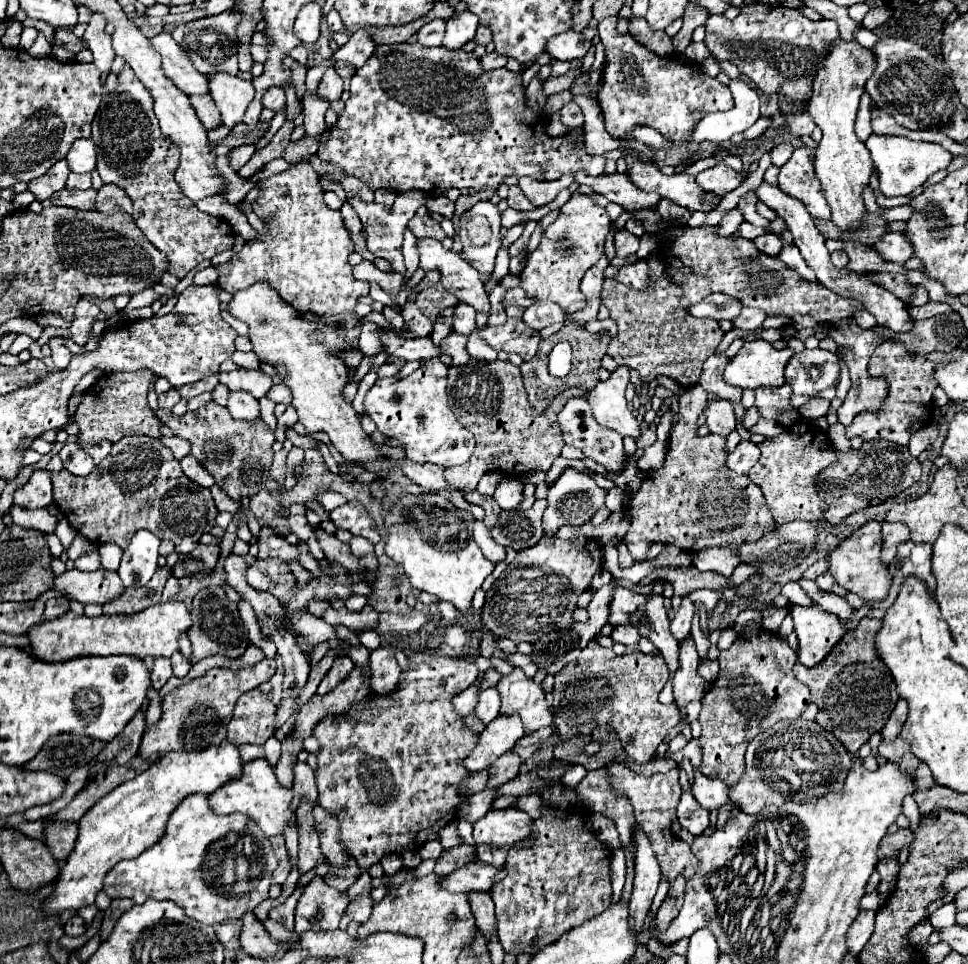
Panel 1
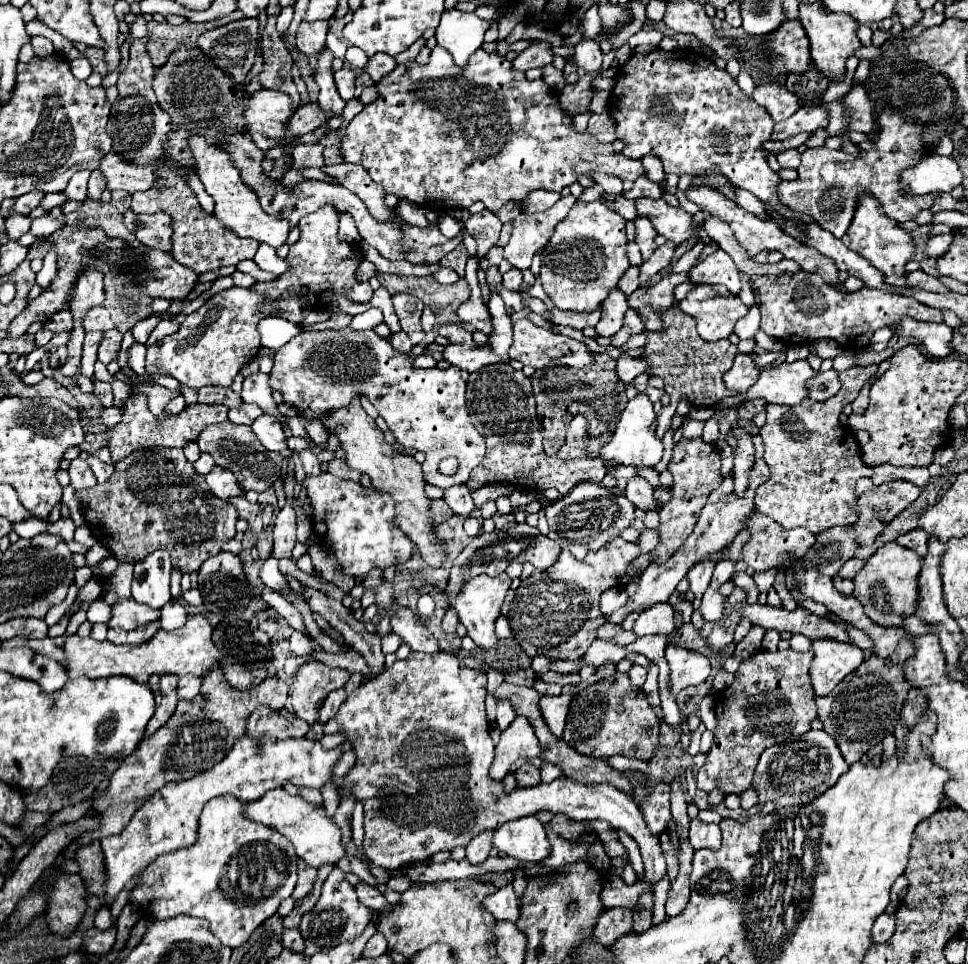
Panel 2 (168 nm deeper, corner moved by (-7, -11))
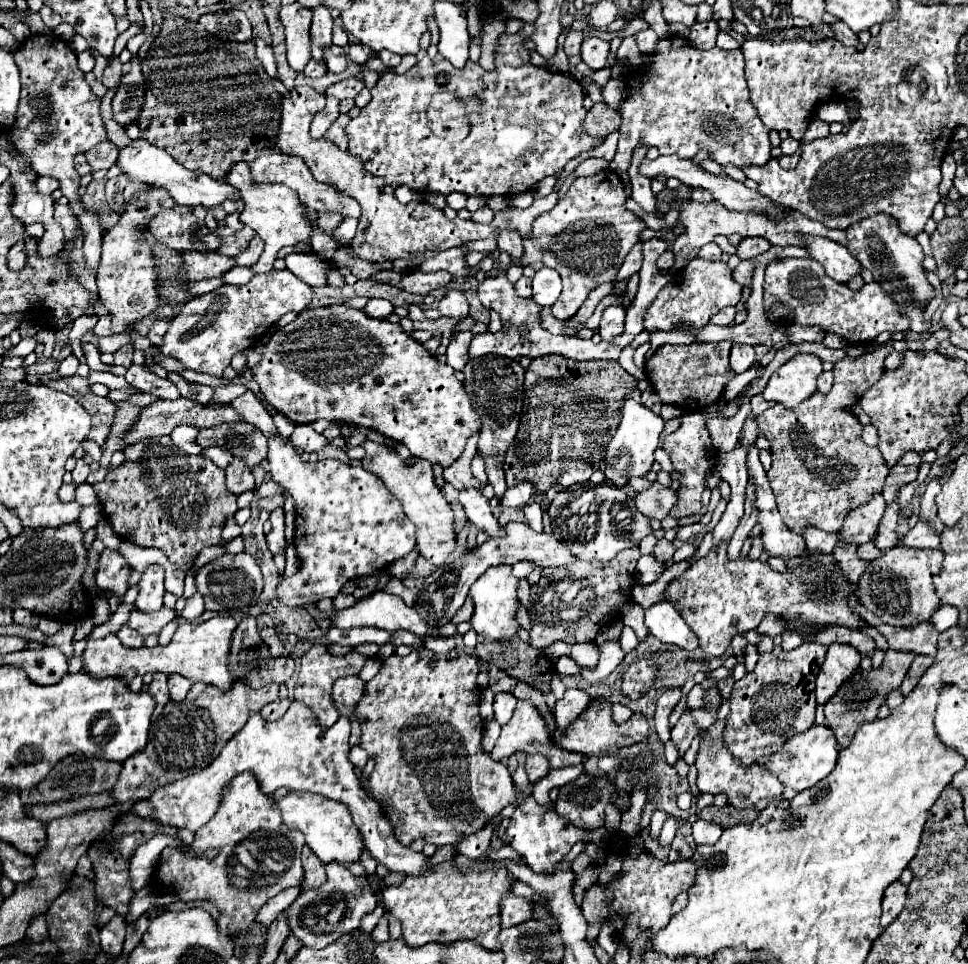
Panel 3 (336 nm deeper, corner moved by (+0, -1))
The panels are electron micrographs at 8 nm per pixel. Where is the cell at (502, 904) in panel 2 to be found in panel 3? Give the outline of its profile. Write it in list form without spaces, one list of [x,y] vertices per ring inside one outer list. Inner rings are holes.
[[[506,893],[500,903],[500,919],[502,919],[502,927],[512,927],[512,925],[532,919],[530,901],[524,897],[516,897],[512,893]]]

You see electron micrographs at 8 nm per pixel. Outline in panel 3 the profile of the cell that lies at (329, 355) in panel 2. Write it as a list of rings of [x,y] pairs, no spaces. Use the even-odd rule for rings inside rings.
[[[348,305],[306,309],[292,323],[280,327],[264,345],[262,361],[254,367],[254,381],[260,385],[266,401],[294,423],[340,419],[376,429],[404,443],[414,457],[428,459],[442,469],[450,467],[462,455],[466,441],[480,431],[480,419],[450,365],[434,359],[418,341],[402,333],[398,323],[368,317]]]

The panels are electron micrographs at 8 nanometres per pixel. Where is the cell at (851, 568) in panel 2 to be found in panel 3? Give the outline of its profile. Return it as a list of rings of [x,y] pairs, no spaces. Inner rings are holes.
[[[870,541],[870,543],[866,543],[866,545],[860,545],[860,547],[858,547],[858,551],[856,551],[856,555],[858,555],[860,559],[870,561],[870,559],[876,559],[876,557],[880,555],[880,549],[876,549],[876,547],[874,547],[874,543]]]

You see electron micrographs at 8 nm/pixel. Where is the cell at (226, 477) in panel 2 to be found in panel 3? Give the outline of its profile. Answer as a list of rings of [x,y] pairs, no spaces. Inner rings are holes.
[[[234,457],[224,469],[224,473],[226,473],[226,487],[230,493],[240,495],[246,489],[254,489],[254,477],[242,459]]]

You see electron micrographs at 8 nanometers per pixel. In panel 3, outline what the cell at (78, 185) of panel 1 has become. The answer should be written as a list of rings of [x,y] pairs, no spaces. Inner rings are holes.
[[[104,141],[96,147],[92,147],[90,151],[84,153],[92,171],[102,171],[102,169],[110,169],[118,157],[118,147],[110,141]]]

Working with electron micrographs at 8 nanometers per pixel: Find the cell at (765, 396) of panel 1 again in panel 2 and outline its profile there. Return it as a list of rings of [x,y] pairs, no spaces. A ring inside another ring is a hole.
[[[867,365],[843,371],[839,374],[841,391],[825,403],[805,399],[793,407],[767,405],[767,423],[761,427],[761,437],[771,477],[757,487],[755,507],[783,529],[807,527],[813,533],[821,533],[835,525],[853,525],[857,521],[855,483],[857,479],[873,477],[875,473],[863,463],[855,433],[841,425],[839,415],[845,405],[857,399],[861,387],[877,369],[879,365]]]

